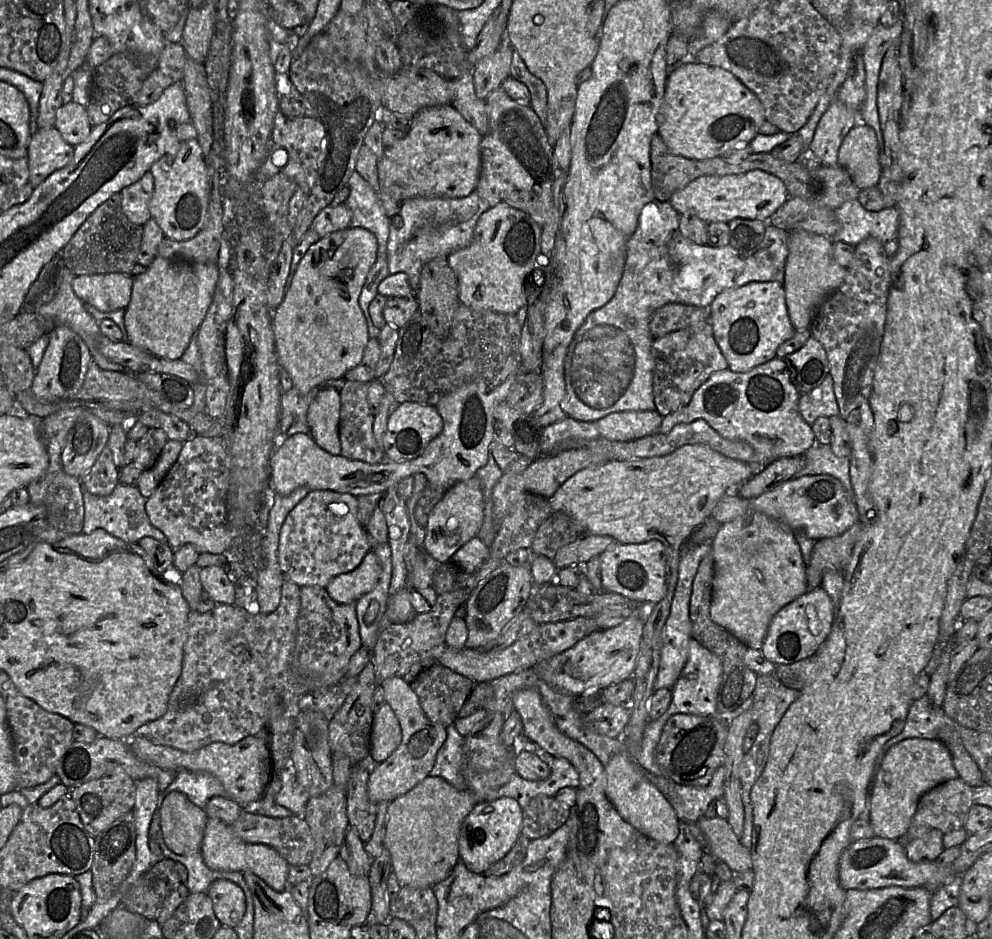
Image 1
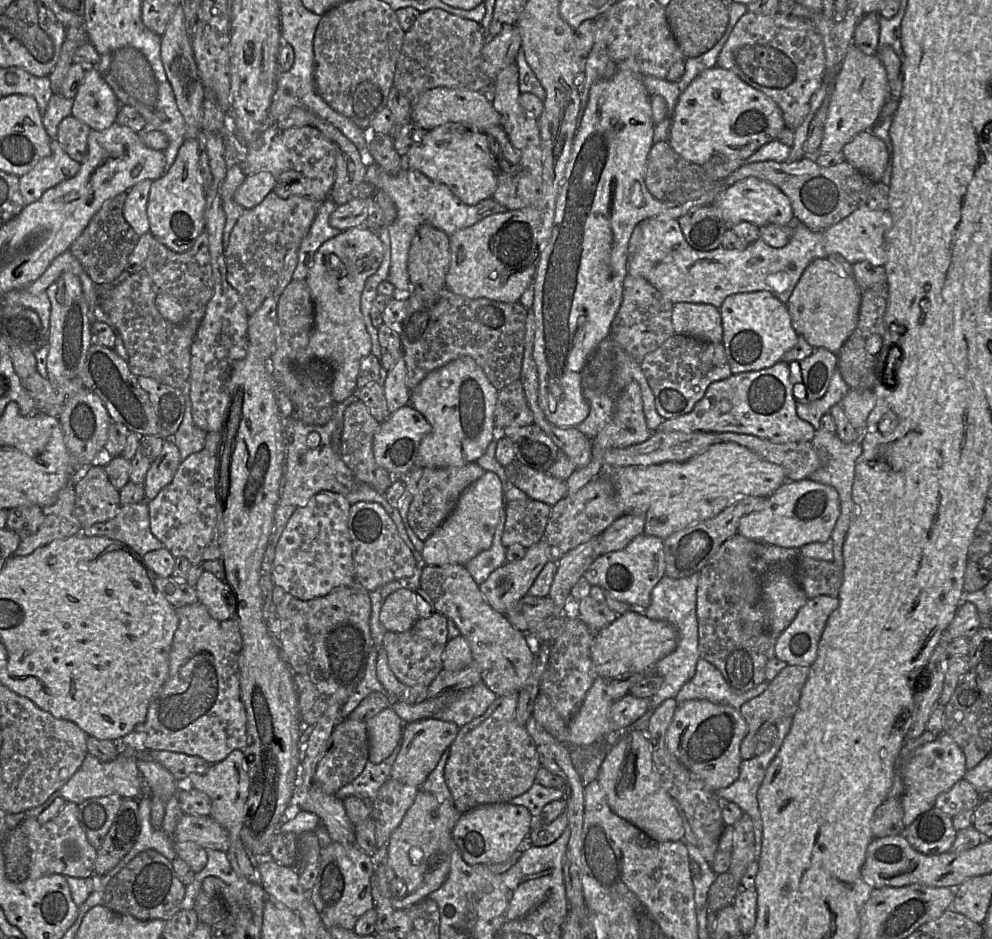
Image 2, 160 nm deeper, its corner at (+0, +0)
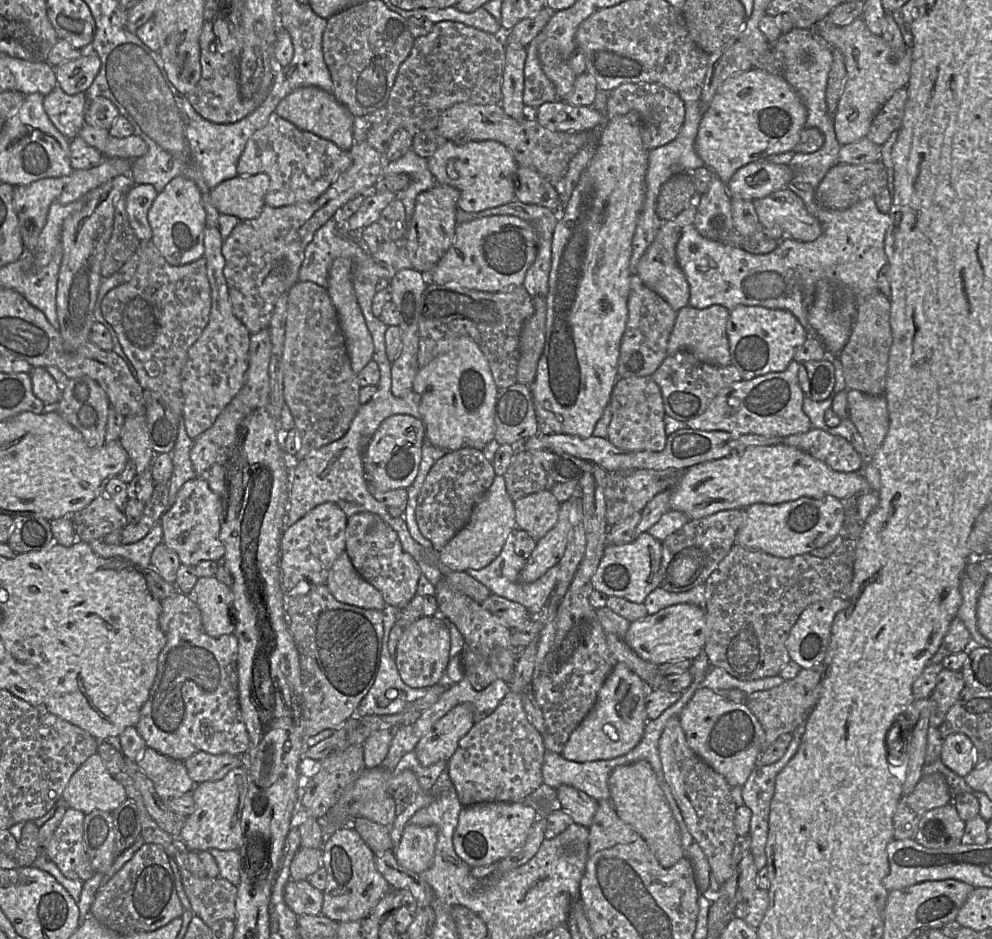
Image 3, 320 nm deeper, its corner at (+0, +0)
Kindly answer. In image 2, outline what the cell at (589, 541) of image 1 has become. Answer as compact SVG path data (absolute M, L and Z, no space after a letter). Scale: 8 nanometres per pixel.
M623 514L600 534L600 555L625 548L633 539L644 534L644 527L644 516Z

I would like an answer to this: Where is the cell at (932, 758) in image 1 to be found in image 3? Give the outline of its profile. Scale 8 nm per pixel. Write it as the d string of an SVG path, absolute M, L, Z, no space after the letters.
M963 733L948 735L940 755L942 763L963 778L976 766L976 752L971 739Z

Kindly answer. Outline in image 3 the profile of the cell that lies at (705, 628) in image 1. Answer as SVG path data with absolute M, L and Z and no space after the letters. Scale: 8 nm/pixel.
M845 537L843 543L827 558L812 556L810 553L783 558L762 550L734 544L705 583L706 642L704 651L711 666L721 668L743 681L778 675L781 669L791 661L786 641L801 613L809 605L818 601L850 598L856 545L855 539Z

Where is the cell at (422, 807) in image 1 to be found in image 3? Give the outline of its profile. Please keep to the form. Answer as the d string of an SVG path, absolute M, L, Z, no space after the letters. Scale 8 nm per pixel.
M408 823L404 827L399 845L394 849L394 856L399 865L420 874L432 865L437 840L436 826Z

